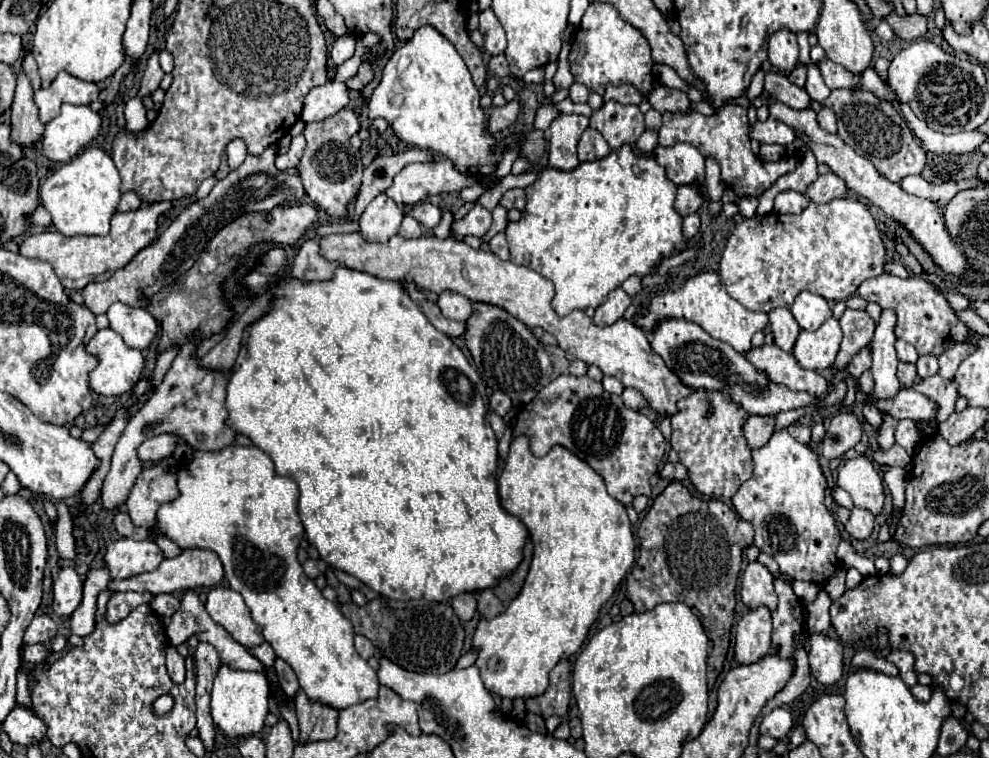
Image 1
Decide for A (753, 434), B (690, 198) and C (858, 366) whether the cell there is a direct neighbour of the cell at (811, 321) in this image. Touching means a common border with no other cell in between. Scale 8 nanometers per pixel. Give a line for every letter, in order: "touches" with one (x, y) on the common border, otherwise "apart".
A: apart
B: apart
C: apart

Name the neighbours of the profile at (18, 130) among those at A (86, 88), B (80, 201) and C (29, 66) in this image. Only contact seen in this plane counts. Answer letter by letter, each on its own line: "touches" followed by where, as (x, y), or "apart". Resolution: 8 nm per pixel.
A: touches (38, 110)
B: apart
C: touches (28, 79)

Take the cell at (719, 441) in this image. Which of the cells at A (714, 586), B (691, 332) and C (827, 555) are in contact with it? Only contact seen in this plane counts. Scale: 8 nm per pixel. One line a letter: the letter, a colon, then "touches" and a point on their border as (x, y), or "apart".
A: touches (707, 496)
B: touches (729, 396)
C: touches (747, 479)

